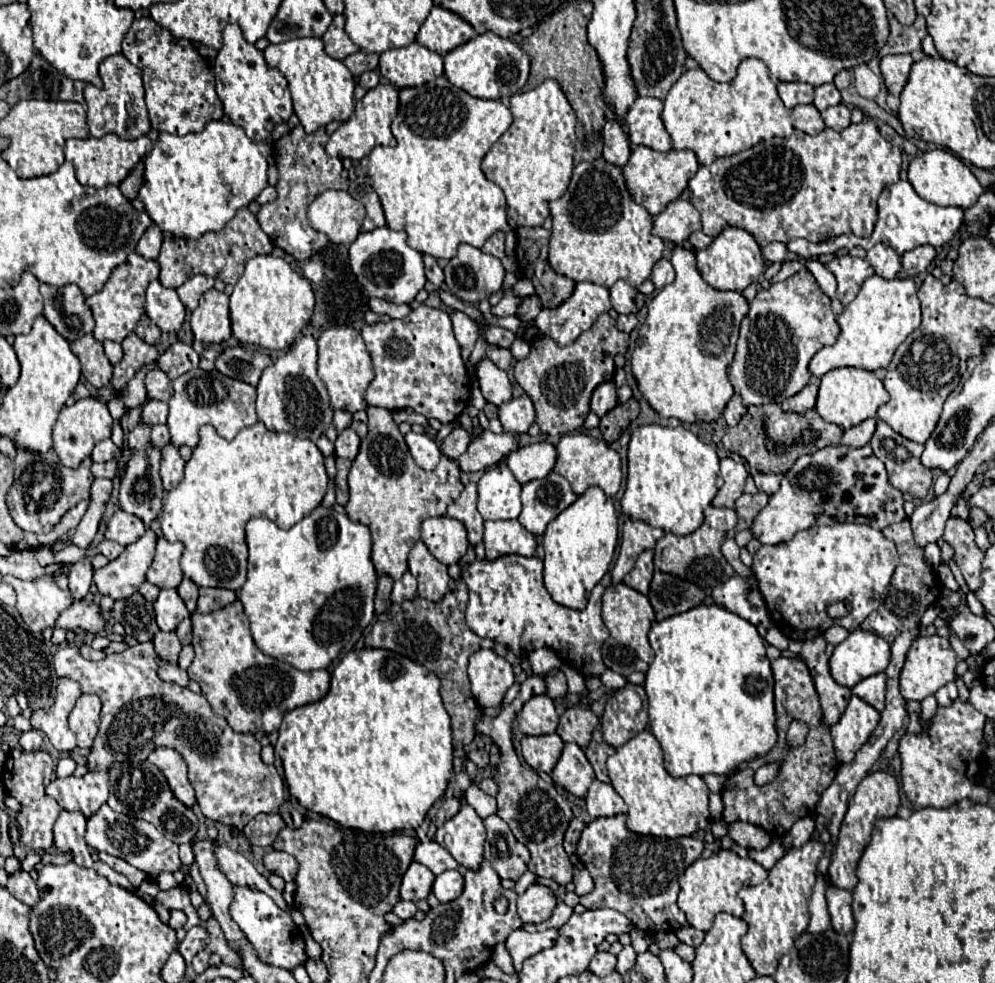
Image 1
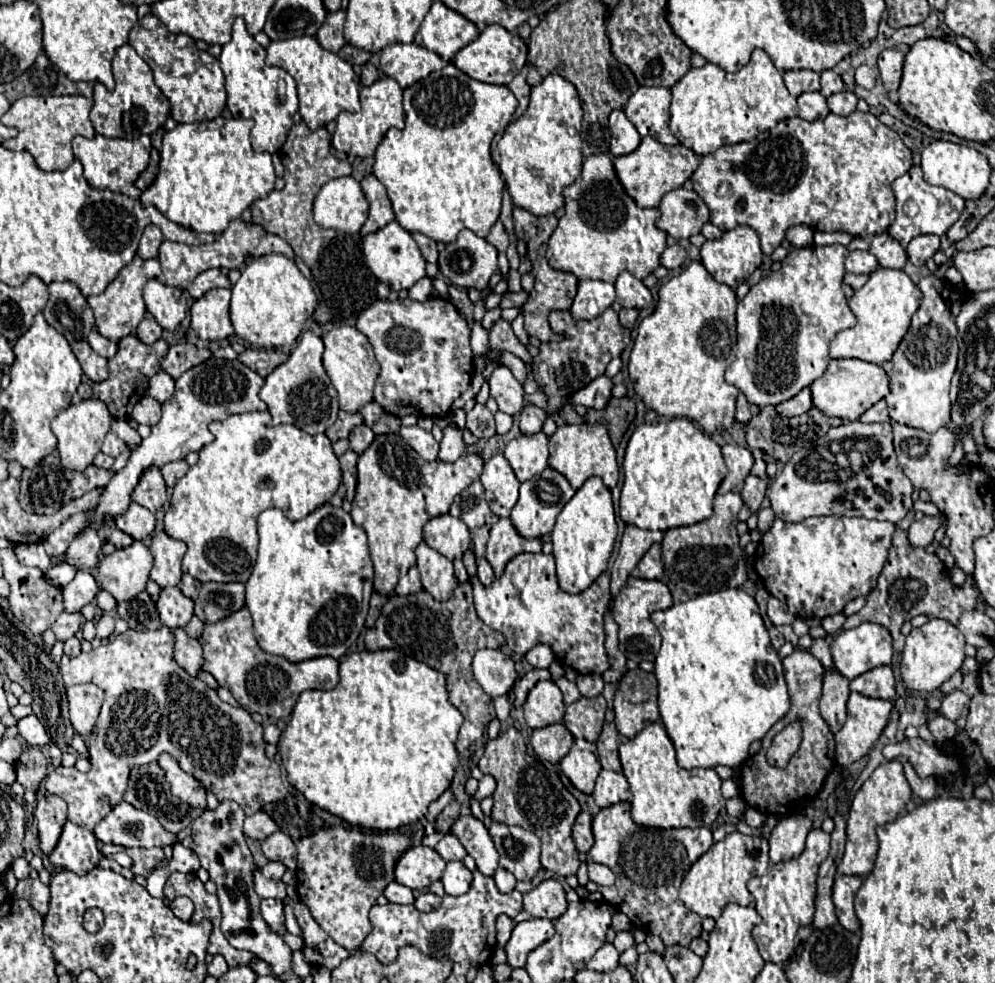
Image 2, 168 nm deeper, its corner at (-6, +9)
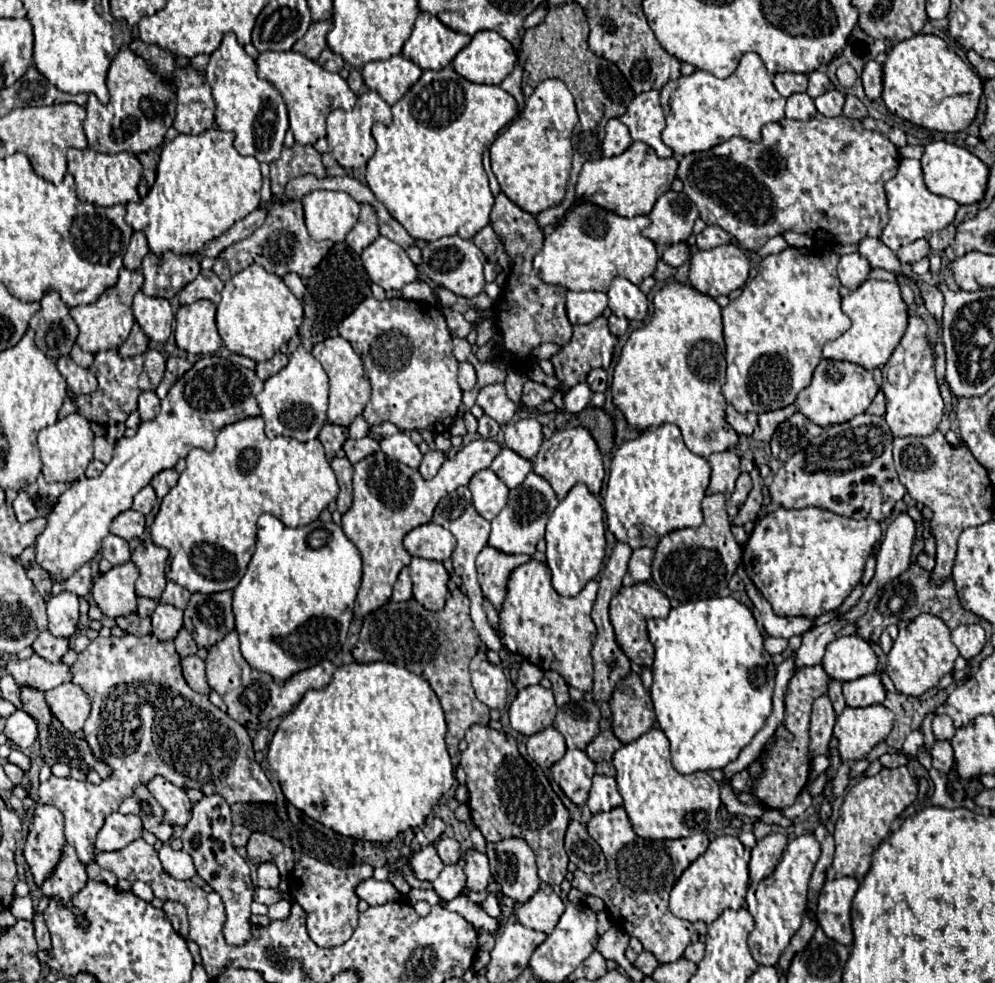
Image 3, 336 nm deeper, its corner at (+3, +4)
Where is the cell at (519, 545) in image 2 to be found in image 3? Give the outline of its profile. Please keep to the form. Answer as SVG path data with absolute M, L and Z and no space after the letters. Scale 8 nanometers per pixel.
M486 545L480 551L480 555L476 559L478 581L480 581L484 597L488 597L496 609L500 609L500 605L504 601L508 573L512 573L512 569L526 563L528 559L530 559L530 555L508 555L490 545Z

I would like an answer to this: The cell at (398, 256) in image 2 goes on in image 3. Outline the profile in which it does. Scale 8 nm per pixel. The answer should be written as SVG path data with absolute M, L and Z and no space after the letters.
M382 235L362 251L362 263L368 277L386 291L402 289L418 279L418 269L406 251Z

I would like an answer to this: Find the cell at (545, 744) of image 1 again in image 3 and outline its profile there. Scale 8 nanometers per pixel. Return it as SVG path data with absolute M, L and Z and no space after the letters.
M548 727L540 733L534 733L528 737L528 755L542 767L548 769L552 767L558 759L562 759L562 755L566 753L566 743L564 737L560 737L560 733L554 727Z

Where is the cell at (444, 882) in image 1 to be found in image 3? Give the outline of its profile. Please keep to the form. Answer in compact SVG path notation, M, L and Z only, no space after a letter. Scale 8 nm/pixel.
M446 865L432 885L434 885L434 891L440 895L440 899L452 901L464 891L466 875L460 865Z

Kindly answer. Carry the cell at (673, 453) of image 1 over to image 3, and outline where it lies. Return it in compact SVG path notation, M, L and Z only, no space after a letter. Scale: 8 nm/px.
M666 423L656 429L642 431L636 439L624 441L610 463L610 479L604 495L604 513L608 529L616 535L618 541L628 543L632 549L638 547L654 547L662 535L702 525L700 501L706 495L706 487L710 483L710 465L704 457L692 453L682 439L682 433L676 425Z

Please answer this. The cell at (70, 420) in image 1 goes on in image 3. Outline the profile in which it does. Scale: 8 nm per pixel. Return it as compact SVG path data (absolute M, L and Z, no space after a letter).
M72 413L64 419L58 419L54 425L44 427L38 433L38 447L42 455L42 473L44 479L54 481L76 481L84 477L84 469L92 461L92 441L94 433L90 429L90 421L80 413Z

